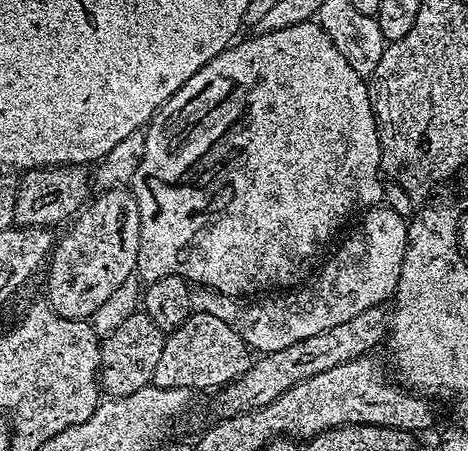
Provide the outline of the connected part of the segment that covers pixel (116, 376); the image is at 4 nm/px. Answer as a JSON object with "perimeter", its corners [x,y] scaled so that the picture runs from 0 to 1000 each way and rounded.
{"perimeter":[[[293,692],[269,701],[269,710],[216,756],[209,823],[216,867],[248,882],[274,878],[306,856],[323,856],[329,816],[338,816],[338,798],[346,792],[353,747],[353,734],[342,732],[316,696]]]}

